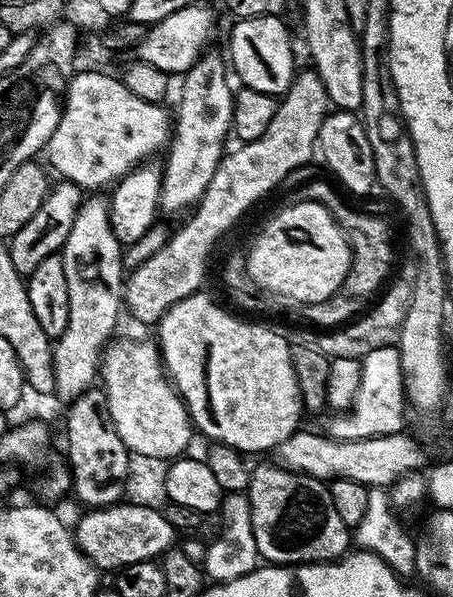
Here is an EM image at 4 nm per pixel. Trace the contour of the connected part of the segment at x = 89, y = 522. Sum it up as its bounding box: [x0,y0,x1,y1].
[75,500,179,572]

